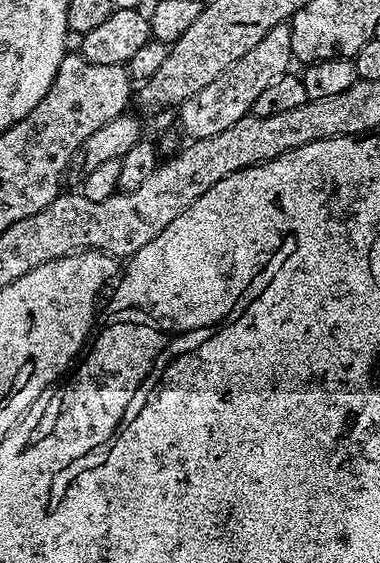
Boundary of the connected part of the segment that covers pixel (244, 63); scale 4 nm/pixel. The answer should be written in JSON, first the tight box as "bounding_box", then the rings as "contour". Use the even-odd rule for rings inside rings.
{"bounding_box":[178,22,293,139],"contour":[[[283,22],[270,28],[270,32],[266,32],[266,36],[262,36],[262,40],[258,40],[258,44],[254,44],[254,48],[250,48],[250,52],[246,52],[242,60],[230,64],[230,68],[226,68],[226,72],[222,72],[218,80],[210,80],[210,84],[206,84],[202,92],[194,92],[194,96],[181,104],[178,108],[181,128],[188,133],[189,139],[226,132],[230,124],[238,124],[238,120],[252,114],[254,100],[258,100],[258,96],[262,96],[262,92],[266,92],[266,88],[270,88],[274,80],[289,73],[291,66],[288,65],[293,65],[293,62],[292,28],[288,22]]]}

